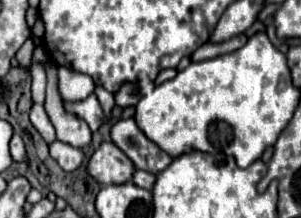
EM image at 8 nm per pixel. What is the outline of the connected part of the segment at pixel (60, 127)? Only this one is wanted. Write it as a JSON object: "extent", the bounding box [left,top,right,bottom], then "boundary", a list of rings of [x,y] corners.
{"extent":[44,61,92,147],"boundary":[[[46,61],[46,75],[48,75],[48,89],[46,89],[46,101],[44,109],[56,129],[58,141],[64,141],[74,147],[86,147],[92,141],[92,133],[80,117],[74,117],[74,113],[66,113],[66,107],[58,95],[58,77],[56,77],[56,65]]]}

